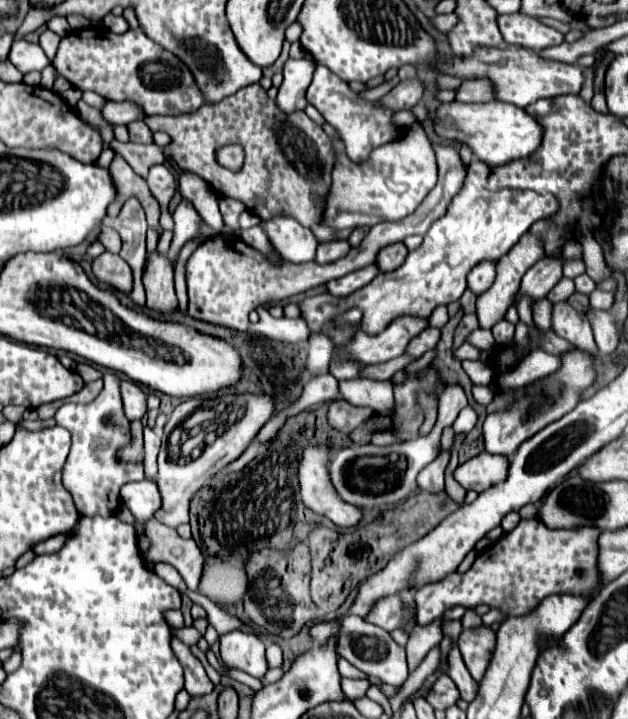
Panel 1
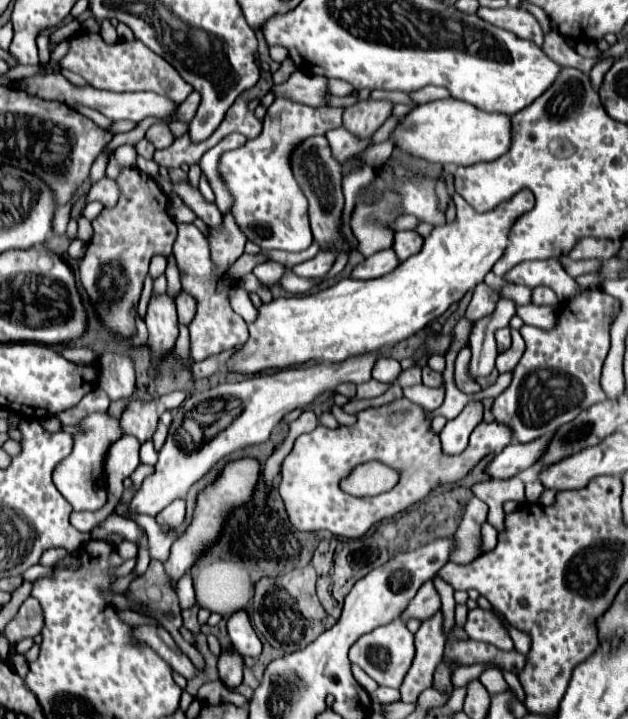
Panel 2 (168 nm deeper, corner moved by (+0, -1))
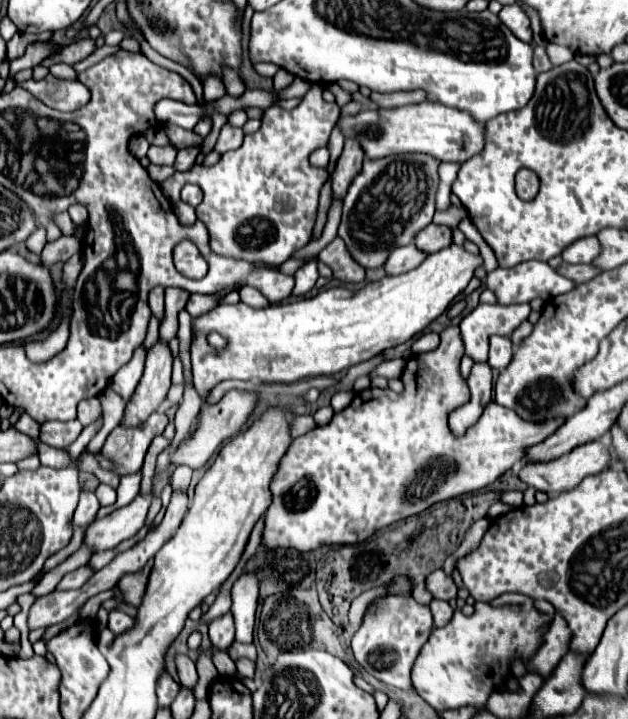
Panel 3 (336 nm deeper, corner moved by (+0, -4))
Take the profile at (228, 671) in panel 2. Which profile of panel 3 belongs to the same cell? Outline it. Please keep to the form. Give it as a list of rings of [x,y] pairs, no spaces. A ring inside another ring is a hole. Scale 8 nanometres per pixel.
[[[225,613],[223,617],[211,621],[209,637],[211,637],[211,643],[215,647],[219,647],[221,651],[225,651],[233,643],[233,639],[235,639],[233,635],[235,635],[235,627],[233,627],[233,615],[231,613]]]

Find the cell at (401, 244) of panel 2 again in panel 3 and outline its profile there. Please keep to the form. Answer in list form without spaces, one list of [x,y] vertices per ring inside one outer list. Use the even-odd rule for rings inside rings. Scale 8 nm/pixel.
[[[429,223],[425,229],[421,229],[415,237],[415,245],[419,249],[423,249],[425,253],[435,253],[441,251],[445,247],[449,247],[453,243],[453,233],[451,227],[447,225],[435,225]]]

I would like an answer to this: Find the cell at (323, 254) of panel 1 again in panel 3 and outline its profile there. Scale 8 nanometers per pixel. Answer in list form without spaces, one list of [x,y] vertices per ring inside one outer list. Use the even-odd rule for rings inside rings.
[[[311,261],[311,263],[305,263],[305,267],[297,269],[295,273],[295,287],[293,287],[293,295],[299,297],[299,295],[305,295],[307,291],[313,289],[315,281],[317,281],[319,273],[317,273],[317,261]]]

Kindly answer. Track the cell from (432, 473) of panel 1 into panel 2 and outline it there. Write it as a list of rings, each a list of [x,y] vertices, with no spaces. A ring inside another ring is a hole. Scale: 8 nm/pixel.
[[[479,400],[467,404],[465,410],[455,420],[449,420],[445,424],[445,428],[441,430],[441,434],[439,434],[441,450],[447,456],[461,454],[467,448],[469,434],[481,422],[481,418],[483,418],[483,404]]]

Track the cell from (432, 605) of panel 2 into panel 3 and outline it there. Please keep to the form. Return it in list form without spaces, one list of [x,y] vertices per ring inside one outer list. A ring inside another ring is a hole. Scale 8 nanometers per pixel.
[[[437,569],[427,577],[427,589],[433,593],[433,597],[443,599],[443,601],[457,597],[457,585],[453,577],[449,577],[443,569]]]

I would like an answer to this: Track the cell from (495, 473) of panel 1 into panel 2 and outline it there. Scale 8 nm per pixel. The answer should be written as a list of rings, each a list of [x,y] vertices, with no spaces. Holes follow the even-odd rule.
[[[537,438],[529,444],[517,444],[511,442],[503,448],[503,452],[495,454],[493,460],[485,466],[485,474],[489,478],[497,478],[497,480],[507,480],[517,476],[521,470],[531,468],[537,462],[537,456],[541,456],[541,452],[545,452],[545,444],[547,438]]]

